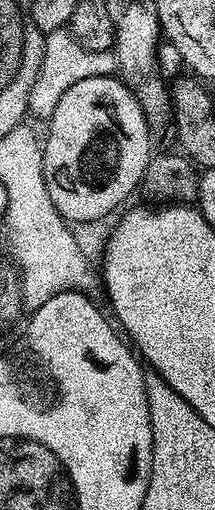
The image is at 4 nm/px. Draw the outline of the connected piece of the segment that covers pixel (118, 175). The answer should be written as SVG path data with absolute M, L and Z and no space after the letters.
M112 75L75 82L59 98L59 106L55 106L47 124L49 133L43 136L43 178L55 210L65 221L77 225L101 220L108 212L116 213L120 204L140 189L151 155L151 125L124 79Z

